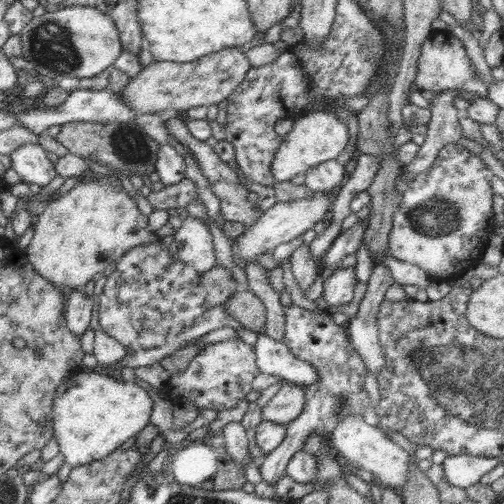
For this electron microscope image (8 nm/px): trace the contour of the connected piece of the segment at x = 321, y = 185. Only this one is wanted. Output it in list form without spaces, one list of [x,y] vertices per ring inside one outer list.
[[[336,159],[328,160],[305,173],[304,185],[315,194],[336,191],[344,183],[348,169],[341,166]]]

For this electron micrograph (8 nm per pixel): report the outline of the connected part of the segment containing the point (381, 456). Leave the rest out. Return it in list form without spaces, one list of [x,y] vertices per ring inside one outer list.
[[[348,415],[342,418],[331,432],[329,441],[343,462],[369,470],[377,476],[376,482],[397,490],[407,481],[412,456],[392,442],[380,428],[370,426],[362,416]]]

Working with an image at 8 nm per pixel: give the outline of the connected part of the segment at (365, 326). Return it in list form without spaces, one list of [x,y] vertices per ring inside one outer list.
[[[383,264],[375,265],[358,312],[346,324],[349,341],[362,357],[366,372],[376,373],[377,376],[385,363],[379,343],[377,316],[380,305],[385,301],[384,294],[394,282],[388,267]]]

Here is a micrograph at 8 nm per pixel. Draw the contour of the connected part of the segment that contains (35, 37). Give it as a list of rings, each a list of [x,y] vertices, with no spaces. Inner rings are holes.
[[[72,5],[34,17],[19,34],[22,56],[32,71],[52,78],[90,78],[109,70],[122,50],[114,21],[102,10]]]

